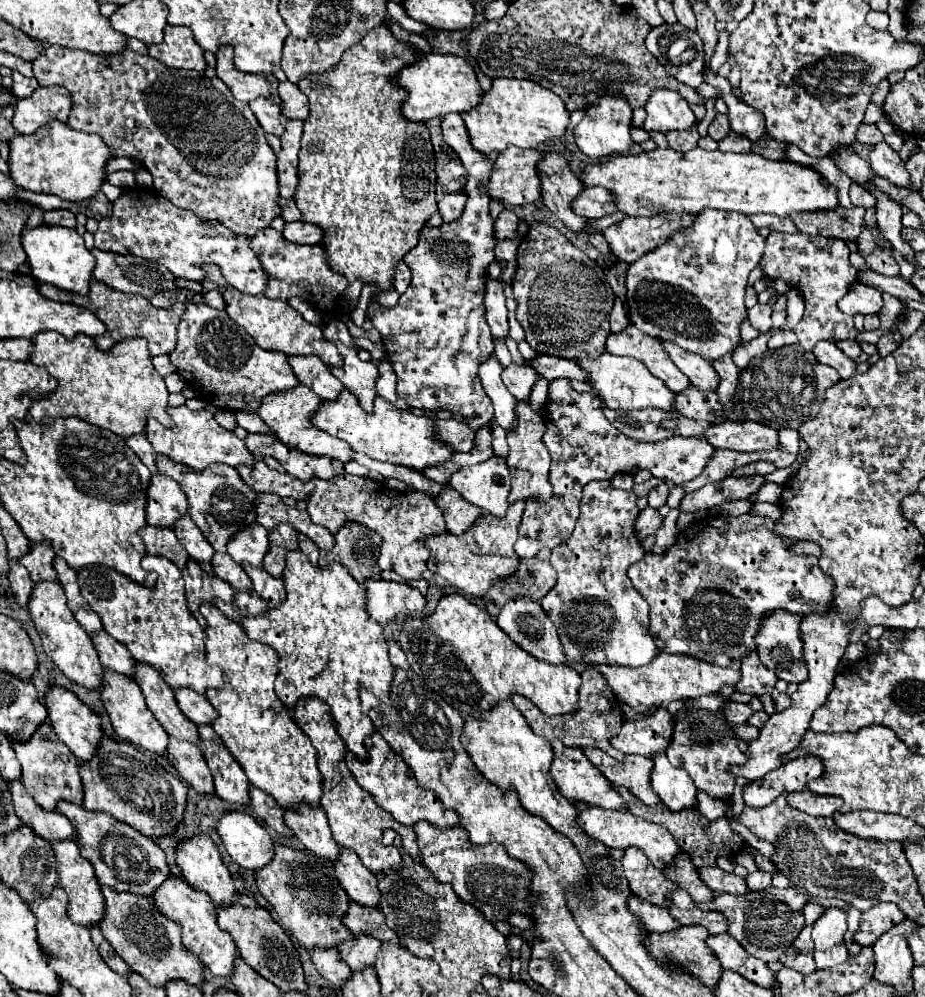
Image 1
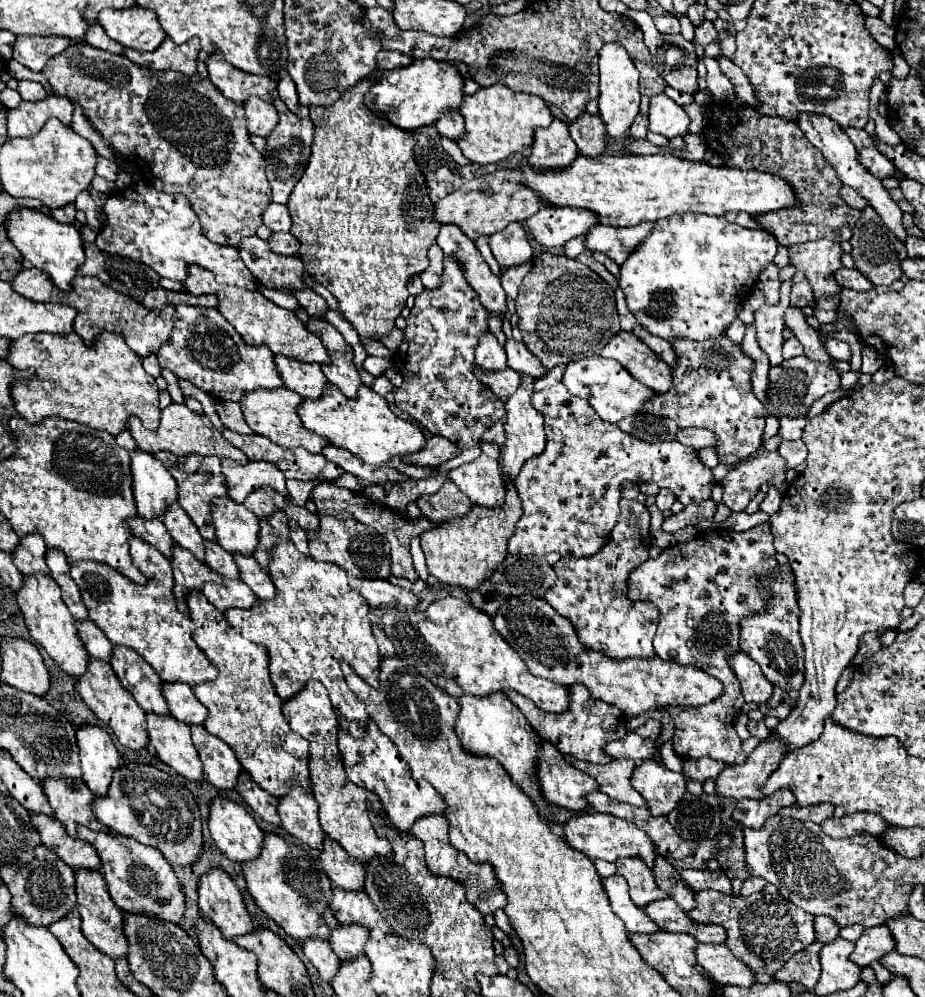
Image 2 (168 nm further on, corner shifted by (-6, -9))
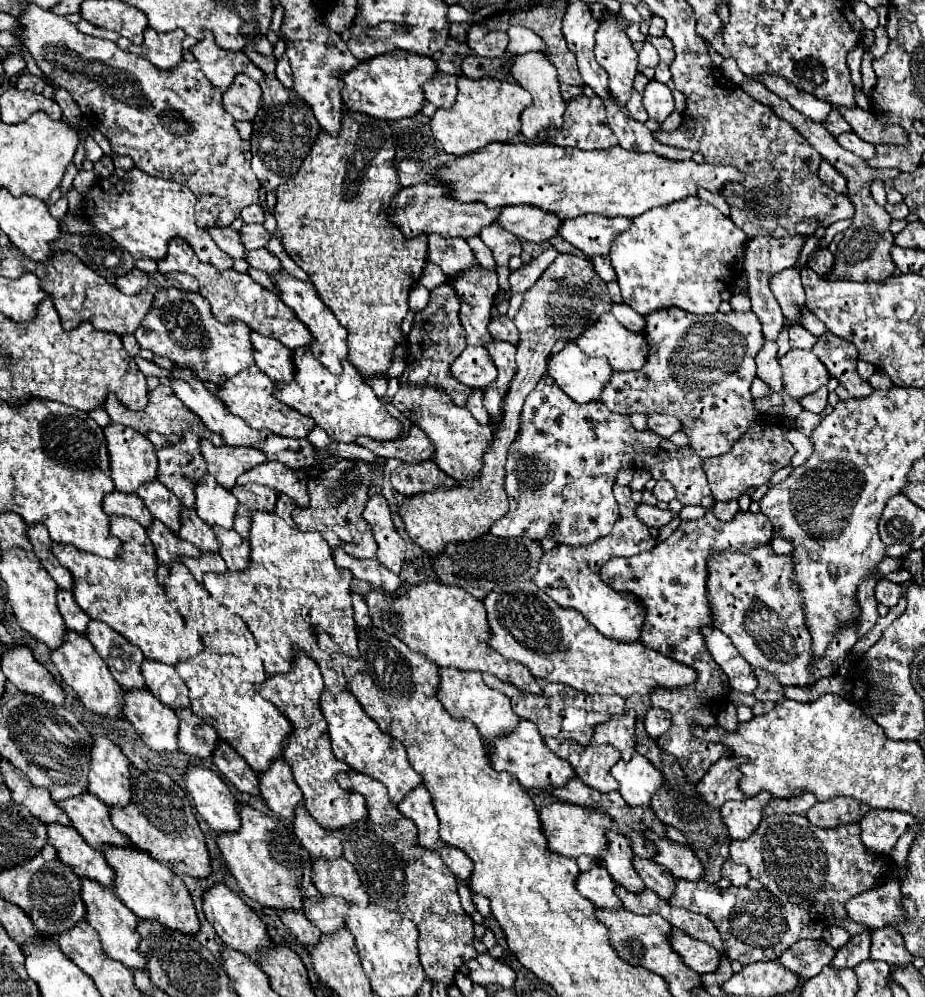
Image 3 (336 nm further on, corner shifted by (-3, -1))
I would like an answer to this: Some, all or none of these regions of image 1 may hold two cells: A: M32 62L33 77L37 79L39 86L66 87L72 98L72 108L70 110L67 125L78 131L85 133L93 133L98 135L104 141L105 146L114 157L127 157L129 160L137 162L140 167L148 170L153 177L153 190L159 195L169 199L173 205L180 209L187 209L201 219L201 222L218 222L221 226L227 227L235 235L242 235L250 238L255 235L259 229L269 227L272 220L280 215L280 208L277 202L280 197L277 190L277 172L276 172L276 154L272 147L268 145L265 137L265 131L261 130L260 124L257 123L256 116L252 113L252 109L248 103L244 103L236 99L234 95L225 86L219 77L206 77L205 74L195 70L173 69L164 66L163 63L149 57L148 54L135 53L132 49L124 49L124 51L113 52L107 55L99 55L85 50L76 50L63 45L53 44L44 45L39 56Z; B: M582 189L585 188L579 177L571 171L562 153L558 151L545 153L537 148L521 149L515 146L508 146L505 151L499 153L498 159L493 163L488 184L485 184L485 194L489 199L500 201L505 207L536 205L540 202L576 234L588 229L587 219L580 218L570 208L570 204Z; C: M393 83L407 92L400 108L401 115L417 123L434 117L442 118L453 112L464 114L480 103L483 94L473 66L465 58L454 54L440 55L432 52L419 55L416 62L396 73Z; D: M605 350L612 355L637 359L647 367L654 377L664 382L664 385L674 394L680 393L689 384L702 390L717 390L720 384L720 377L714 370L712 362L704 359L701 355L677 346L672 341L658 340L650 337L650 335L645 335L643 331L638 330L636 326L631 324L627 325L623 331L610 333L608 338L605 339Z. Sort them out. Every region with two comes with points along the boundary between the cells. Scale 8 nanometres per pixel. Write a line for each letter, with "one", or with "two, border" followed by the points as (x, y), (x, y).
A: one
B: two, border (545, 153), (535, 165), (540, 181), (539, 201)
C: one
D: two, border (661, 340), (660, 343), (664, 352), (687, 378), (689, 383)

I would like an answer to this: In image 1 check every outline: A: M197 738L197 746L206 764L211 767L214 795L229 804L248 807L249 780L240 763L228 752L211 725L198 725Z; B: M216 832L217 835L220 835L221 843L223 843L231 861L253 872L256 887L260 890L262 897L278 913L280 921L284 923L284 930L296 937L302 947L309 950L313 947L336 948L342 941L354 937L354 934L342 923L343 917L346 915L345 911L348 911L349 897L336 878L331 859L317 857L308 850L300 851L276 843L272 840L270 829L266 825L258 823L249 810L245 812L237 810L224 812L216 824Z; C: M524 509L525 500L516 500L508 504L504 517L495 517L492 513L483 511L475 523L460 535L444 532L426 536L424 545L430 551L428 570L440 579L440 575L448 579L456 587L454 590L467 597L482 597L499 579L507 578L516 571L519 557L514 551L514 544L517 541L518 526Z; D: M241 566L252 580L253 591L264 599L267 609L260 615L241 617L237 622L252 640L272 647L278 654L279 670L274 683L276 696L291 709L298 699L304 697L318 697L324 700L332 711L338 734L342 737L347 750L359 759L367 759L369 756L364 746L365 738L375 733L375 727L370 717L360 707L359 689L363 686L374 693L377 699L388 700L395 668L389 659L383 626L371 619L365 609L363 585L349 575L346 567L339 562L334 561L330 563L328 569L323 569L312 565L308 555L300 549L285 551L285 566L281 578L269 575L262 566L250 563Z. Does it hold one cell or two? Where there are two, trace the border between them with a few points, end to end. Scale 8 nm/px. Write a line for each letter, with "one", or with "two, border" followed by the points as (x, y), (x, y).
A: one
B: two, border (275, 842), (271, 859), (253, 872)
C: one
D: two, border (281, 578), (284, 597), (277, 606), (267, 608)

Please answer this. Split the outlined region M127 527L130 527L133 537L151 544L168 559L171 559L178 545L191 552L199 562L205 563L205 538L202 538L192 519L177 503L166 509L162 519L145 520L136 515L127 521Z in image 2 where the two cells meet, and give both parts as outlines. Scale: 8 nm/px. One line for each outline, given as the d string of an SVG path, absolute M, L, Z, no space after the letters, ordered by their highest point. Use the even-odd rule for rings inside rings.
M176 503L173 507L166 509L161 520L167 532L170 532L174 538L176 545L191 552L199 562L205 563L206 554L203 548L205 538L202 538L200 531L180 505Z
M136 515L134 519L127 521L127 527L130 527L133 537L141 538L147 544L157 548L163 556L171 559L177 545L161 519L145 520Z

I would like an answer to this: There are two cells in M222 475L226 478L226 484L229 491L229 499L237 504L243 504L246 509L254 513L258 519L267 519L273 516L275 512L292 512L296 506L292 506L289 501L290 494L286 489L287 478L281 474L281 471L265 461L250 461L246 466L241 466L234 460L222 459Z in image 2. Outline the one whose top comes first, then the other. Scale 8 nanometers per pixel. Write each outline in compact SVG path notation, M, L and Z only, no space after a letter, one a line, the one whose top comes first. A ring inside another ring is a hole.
M222 459L221 463L229 499L237 504L243 504L252 492L264 487L272 488L290 499L290 494L286 489L287 478L274 464L265 461L250 461L246 466L241 466L238 462L229 459Z
M269 487L259 488L259 490L252 492L243 503L246 509L254 513L258 519L267 519L275 512L290 514L292 510L296 510L296 506L292 506L287 497Z

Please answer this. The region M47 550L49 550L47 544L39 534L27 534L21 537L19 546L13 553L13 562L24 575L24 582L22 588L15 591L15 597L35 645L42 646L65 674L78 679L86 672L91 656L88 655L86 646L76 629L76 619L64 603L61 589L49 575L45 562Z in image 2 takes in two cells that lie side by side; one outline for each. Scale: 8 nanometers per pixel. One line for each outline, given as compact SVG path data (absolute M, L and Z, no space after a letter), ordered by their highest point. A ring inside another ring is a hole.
M27 534L19 540L19 546L13 553L13 562L22 575L42 573L49 575L46 564L47 544L39 534Z
M34 573L34 576L24 575L22 588L15 591L15 597L35 645L42 646L65 674L76 679L83 676L91 656L88 655L86 646L82 643L82 638L76 629L76 619L66 607L61 589L55 580L50 575L42 573Z

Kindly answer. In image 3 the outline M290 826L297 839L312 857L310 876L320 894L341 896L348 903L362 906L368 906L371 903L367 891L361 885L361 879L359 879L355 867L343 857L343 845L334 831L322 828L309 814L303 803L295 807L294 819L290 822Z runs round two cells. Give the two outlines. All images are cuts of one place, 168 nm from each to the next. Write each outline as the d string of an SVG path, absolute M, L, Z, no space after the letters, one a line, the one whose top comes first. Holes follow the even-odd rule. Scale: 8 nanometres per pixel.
M303 803L295 807L294 819L290 822L290 826L311 857L328 859L343 857L343 845L339 837L334 831L322 828Z
M344 857L311 858L311 880L320 894L341 896L348 903L368 906L371 901L355 867Z

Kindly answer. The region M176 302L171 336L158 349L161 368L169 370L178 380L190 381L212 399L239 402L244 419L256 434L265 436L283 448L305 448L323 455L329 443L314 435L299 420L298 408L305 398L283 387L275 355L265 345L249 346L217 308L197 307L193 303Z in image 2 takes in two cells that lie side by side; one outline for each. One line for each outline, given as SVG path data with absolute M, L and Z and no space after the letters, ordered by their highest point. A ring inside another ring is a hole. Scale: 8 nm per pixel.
M176 302L171 336L158 349L161 368L169 370L178 380L190 381L212 399L240 402L246 392L283 388L275 355L265 345L249 346L217 308L197 307L193 303Z
M275 388L269 390L255 390L246 392L239 404L244 413L244 419L256 434L265 436L283 448L305 448L307 452L323 455L329 443L321 436L314 435L299 420L298 408L305 398L290 391L289 388Z

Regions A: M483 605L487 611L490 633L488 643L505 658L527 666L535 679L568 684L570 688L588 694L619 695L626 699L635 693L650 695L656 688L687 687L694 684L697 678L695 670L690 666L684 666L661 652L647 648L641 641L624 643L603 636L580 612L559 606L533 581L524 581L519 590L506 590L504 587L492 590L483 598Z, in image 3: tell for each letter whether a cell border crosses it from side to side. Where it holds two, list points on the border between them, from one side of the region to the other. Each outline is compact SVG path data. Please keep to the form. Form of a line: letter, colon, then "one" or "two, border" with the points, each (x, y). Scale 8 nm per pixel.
A: one

